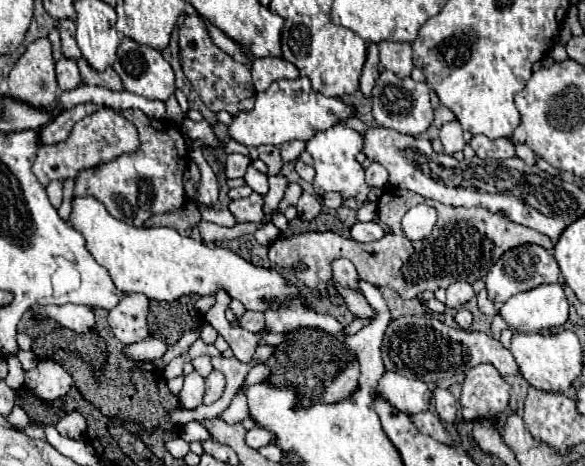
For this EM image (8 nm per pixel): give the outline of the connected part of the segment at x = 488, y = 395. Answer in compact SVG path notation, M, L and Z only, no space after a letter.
M478 365L466 373L466 381L462 383L462 395L460 395L464 419L470 419L470 421L482 419L482 417L496 419L508 405L508 399L510 399L510 385L502 379L502 375L492 365Z

